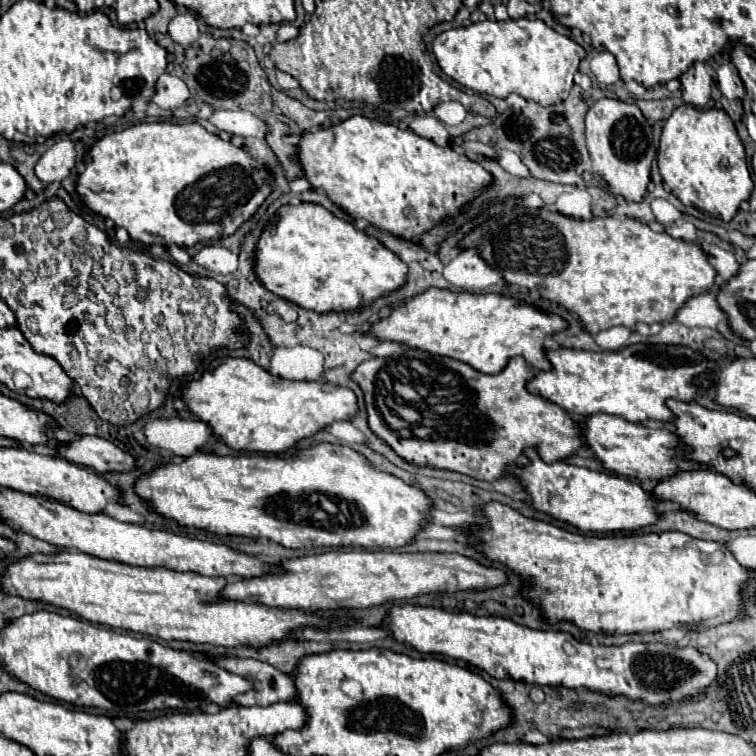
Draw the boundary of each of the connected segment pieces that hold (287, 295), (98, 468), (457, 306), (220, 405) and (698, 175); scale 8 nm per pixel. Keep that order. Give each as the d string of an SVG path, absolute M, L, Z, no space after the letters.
M317 204L283 206L273 224L269 224L259 242L255 254L255 274L261 284L273 294L319 314L327 312L359 312L369 308L377 298L399 290L407 280L407 264L387 250L377 238L357 230L351 222L333 216L329 210Z
M83 436L81 440L67 442L59 448L59 456L73 464L93 468L99 474L135 470L135 458L131 454L99 436Z
M429 288L417 294L415 298L407 300L401 308L395 308L395 312L391 312L387 318L377 320L371 326L371 334L377 336L379 340L401 342L409 348L419 348L429 354L439 354L439 356L467 362L469 366L473 366L483 374L499 374L499 370L507 366L507 358L513 356L523 356L529 362L529 366L535 370L551 370L551 362L545 356L545 340L567 328L569 324L559 314L547 314L537 306L519 302L517 298L509 298L503 294L471 294L471 292Z
M225 358L183 388L191 414L207 422L215 436L233 450L281 454L333 422L351 420L359 406L353 390L329 382L293 382L273 376L247 358Z
M687 104L675 108L663 126L657 164L663 182L685 206L705 210L723 222L735 216L739 204L749 200L753 190L743 144L733 120L723 110L699 110Z

